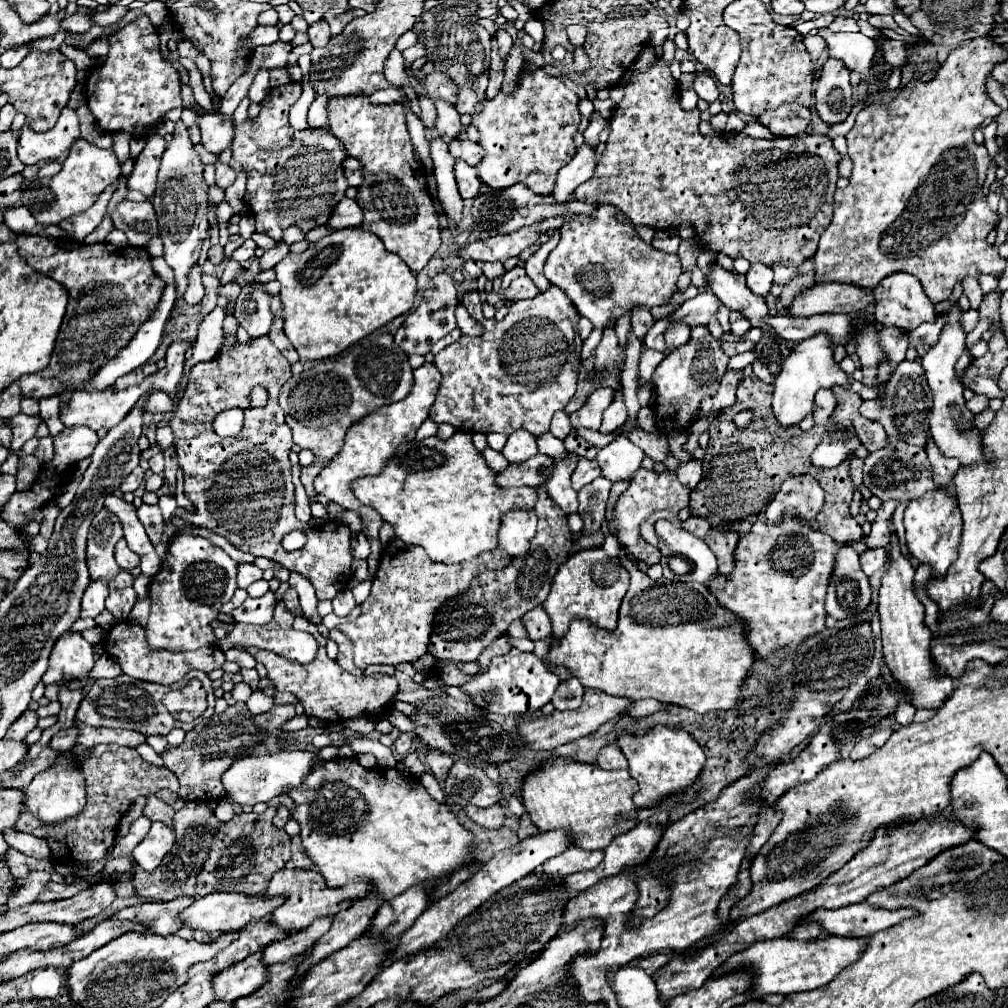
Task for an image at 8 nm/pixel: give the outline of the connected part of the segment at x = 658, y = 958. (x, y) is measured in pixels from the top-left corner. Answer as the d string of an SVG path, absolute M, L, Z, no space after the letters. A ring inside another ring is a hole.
M658 953L658 955L652 955L652 957L646 957L646 959L640 959L638 961L638 967L644 969L648 975L656 975L656 971L668 963L668 955L664 953Z

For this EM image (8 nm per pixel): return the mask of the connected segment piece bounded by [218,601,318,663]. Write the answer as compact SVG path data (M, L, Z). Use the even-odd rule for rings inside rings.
M280 601L280 603L276 605L274 617L272 617L272 621L270 621L268 625L264 625L264 627L254 627L254 625L242 625L242 623L238 623L228 637L224 637L224 639L218 641L218 645L220 645L222 651L226 651L226 649L230 649L230 647L236 647L236 645L262 647L262 649L274 651L276 655L288 655L288 657L294 659L296 663L308 663L308 661L312 661L314 655L316 655L316 649L318 649L316 639L314 639L312 635L302 635L300 631L296 631L296 629L292 627L292 621L294 621L294 613L290 613L290 611L286 609L286 605Z

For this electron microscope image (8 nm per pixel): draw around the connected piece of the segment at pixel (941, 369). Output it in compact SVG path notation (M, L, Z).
M954 305L950 311L944 313L944 317L948 319L948 325L944 327L944 333L940 335L940 341L922 357L922 367L926 373L926 381L932 389L932 413L930 413L930 433L938 445L938 449L946 455L946 457L956 457L962 465L970 465L976 463L982 457L982 441L980 441L980 431L974 427L972 419L974 415L966 409L966 401L964 401L964 387L956 377L954 365L958 361L958 357L962 355L962 351L966 349L966 333L960 327L960 317L962 311L958 309L958 305Z

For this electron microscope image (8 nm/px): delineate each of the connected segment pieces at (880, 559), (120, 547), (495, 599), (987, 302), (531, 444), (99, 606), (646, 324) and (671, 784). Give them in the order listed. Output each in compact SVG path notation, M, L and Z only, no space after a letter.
M868 549L860 555L860 565L862 565L862 571L870 577L872 573L880 571L884 565L888 563L888 555L886 555L886 549Z
M118 541L116 545L116 561L122 569L134 569L140 565L140 557L136 557L136 553L132 553L126 545L126 541Z
M538 487L536 493L538 501L534 509L538 515L538 531L532 539L530 551L524 555L524 559L512 559L504 569L486 571L474 577L466 593L460 593L460 597L452 597L440 605L428 641L428 653L436 659L476 661L492 641L506 633L512 621L524 617L524 613L536 605L542 605L548 597L558 567L572 553L572 533L568 529L564 511L556 507L546 489Z
M992 291L992 293L988 293L988 295L984 297L984 301L982 301L982 305L980 305L978 313L980 313L982 317L996 315L996 313L998 313L998 307L1000 307L1000 293Z
M524 429L512 433L508 437L508 443L506 443L504 451L502 451L502 455L510 463L522 463L522 461L534 457L536 453L538 453L538 449L536 449L536 437L530 435L528 431L524 431Z
M90 581L88 589L82 597L82 613L80 617L96 617L104 611L104 601L108 597L108 583L106 581Z
M636 307L632 311L632 329L634 329L638 339L644 339L644 335L648 333L648 329L652 325L654 325L654 319L652 319L648 307Z
M656 725L648 729L644 735L628 735L620 733L616 737L618 747L628 759L628 771L638 781L638 793L634 795L634 803L638 809L656 807L662 799L672 793L678 793L690 787L704 767L704 751L702 747L682 729Z

